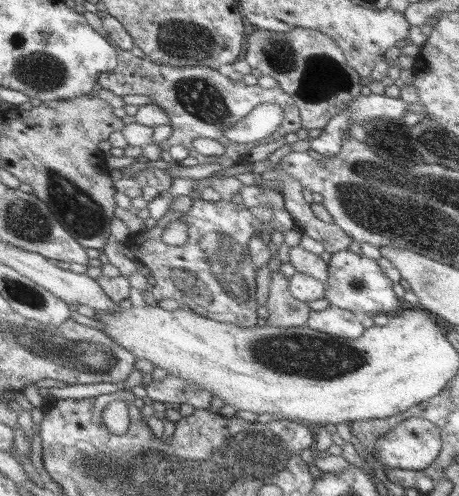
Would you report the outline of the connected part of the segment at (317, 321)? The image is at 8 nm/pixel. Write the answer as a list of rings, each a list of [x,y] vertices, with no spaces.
[[[330,305],[320,311],[312,309],[305,326],[333,337],[356,339],[362,336],[365,329],[360,318],[360,315],[349,310]]]

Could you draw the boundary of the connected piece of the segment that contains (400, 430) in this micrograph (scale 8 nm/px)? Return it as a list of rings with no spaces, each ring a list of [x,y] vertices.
[[[407,418],[398,426],[389,430],[384,436],[376,439],[374,460],[390,469],[424,470],[428,468],[439,456],[442,437],[438,427],[429,420],[423,418]]]

